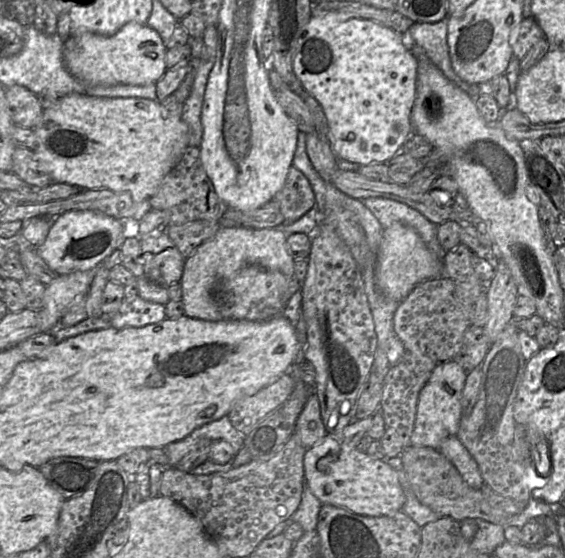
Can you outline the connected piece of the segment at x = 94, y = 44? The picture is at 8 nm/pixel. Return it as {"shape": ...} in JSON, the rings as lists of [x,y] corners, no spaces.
{"shape":[[[131,21],[113,35],[72,34],[64,40],[63,58],[67,70],[88,86],[143,86],[156,83],[167,71],[166,52],[166,45],[156,30]]]}

